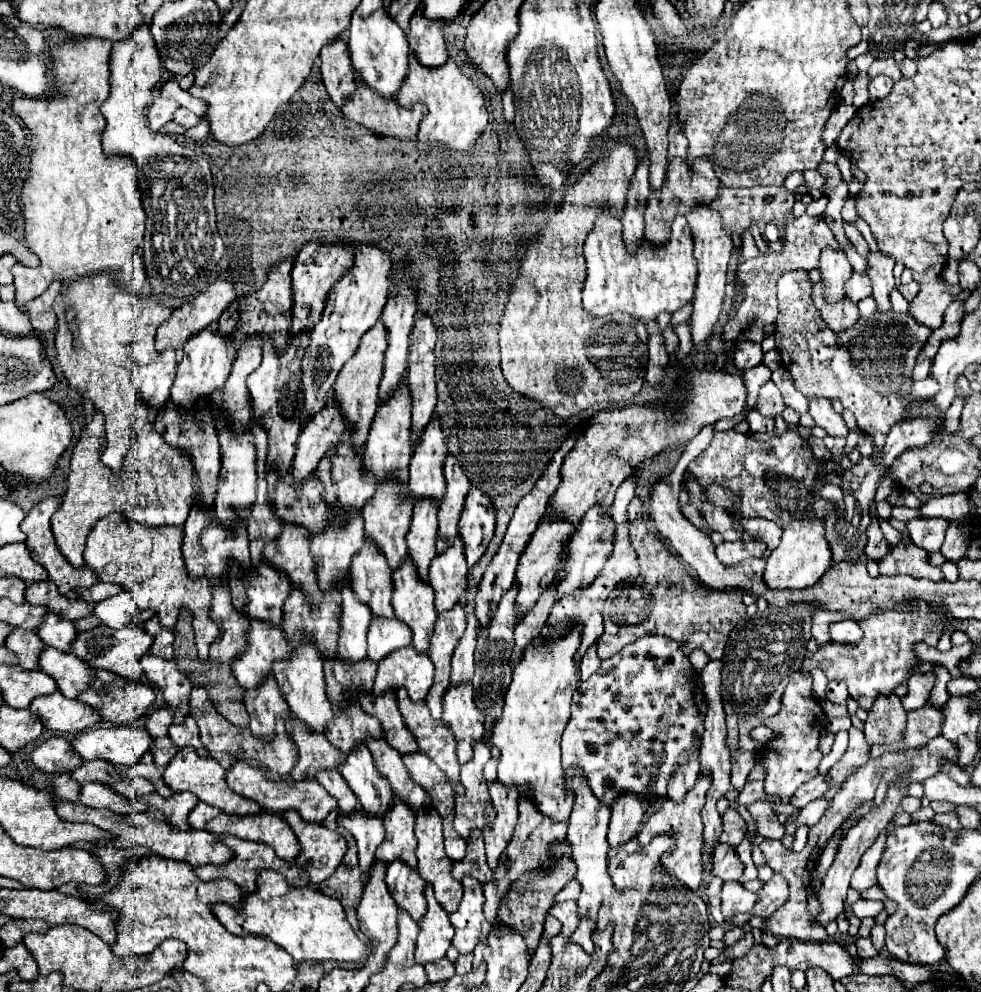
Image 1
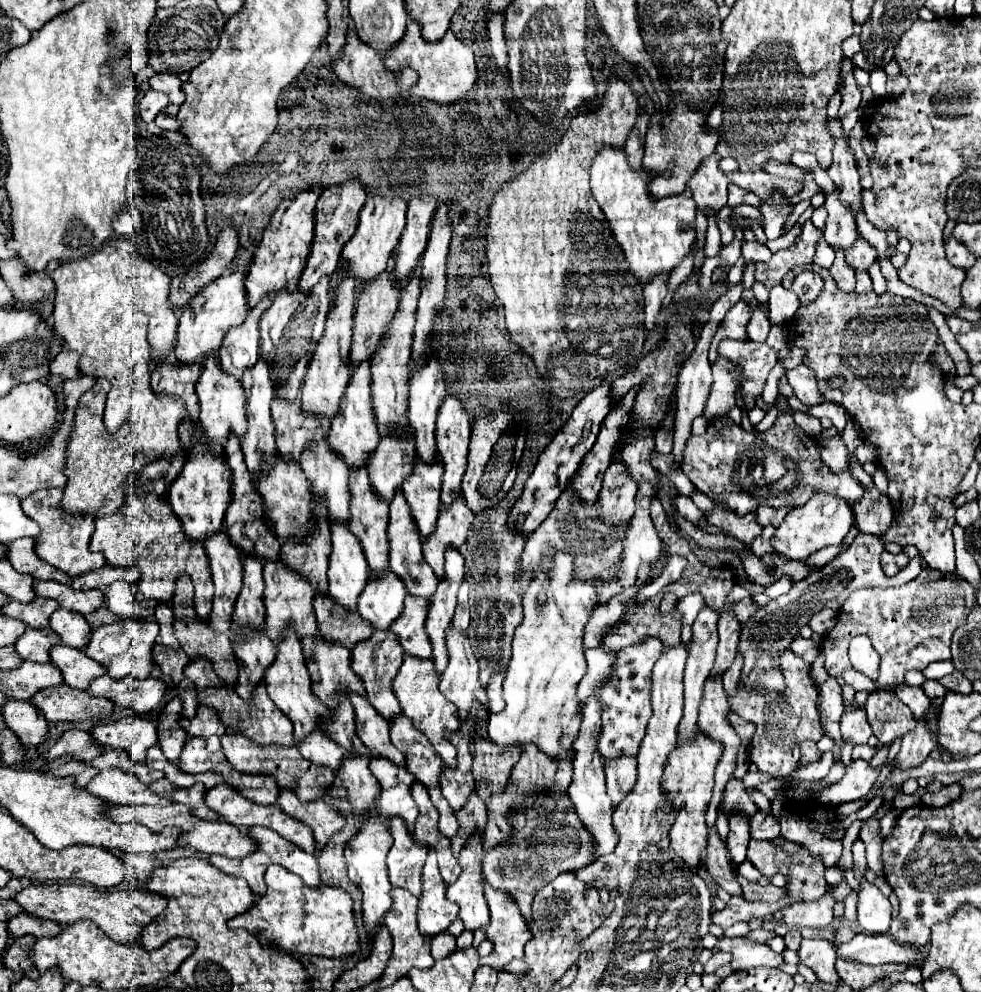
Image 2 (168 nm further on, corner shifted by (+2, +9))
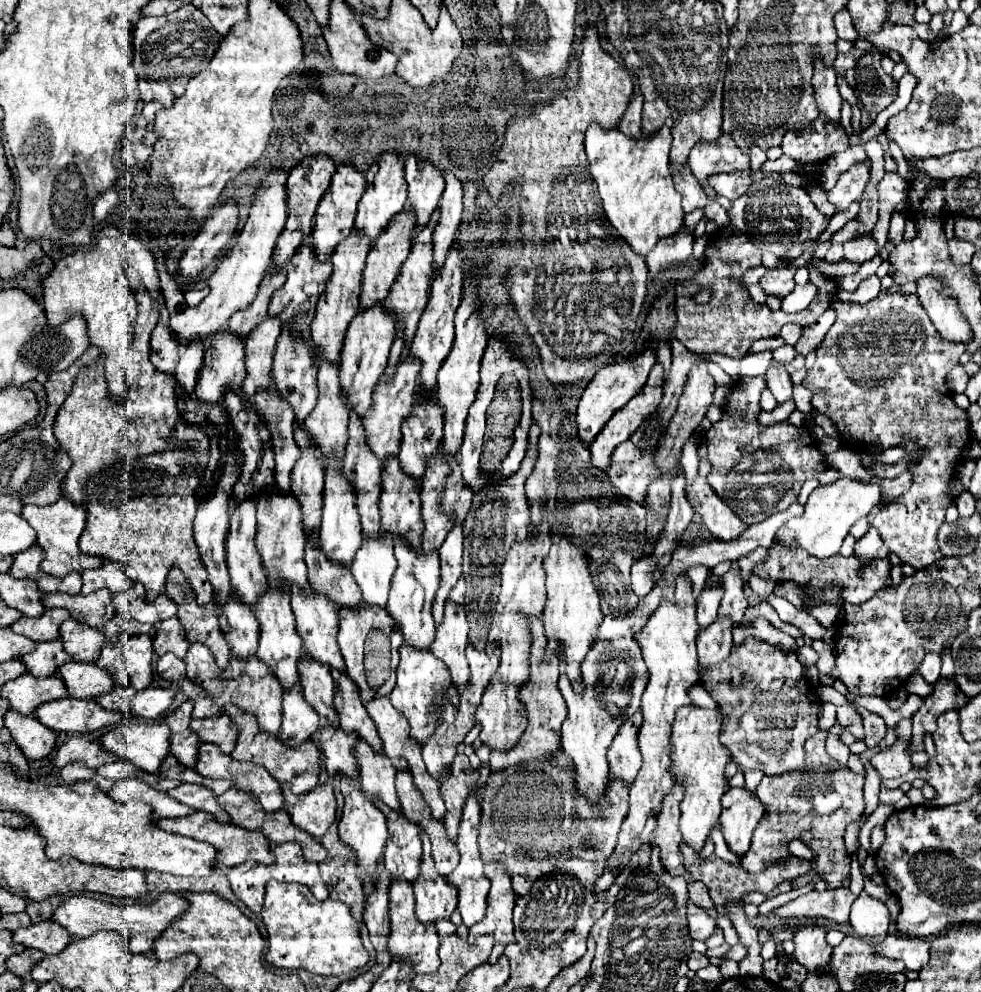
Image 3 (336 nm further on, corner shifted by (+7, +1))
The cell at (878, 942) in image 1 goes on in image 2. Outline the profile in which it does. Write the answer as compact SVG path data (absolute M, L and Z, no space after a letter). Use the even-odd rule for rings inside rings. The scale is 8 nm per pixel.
M865 876L861 878L859 902L857 902L857 922L865 932L885 934L891 924L891 902L881 894L881 890L869 882Z

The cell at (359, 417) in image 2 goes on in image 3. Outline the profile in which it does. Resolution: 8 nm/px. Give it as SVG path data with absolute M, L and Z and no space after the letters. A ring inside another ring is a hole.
M374 306L368 310L360 310L356 318L350 322L348 334L344 338L342 348L342 360L340 360L340 390L344 390L344 398L348 402L348 408L364 418L368 410L372 408L372 392L378 384L380 376L386 370L390 346L396 334L394 328L396 320L384 310L384 306Z

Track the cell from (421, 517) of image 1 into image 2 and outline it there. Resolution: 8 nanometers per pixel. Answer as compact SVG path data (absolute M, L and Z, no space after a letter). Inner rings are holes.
M415 458L413 472L403 482L403 494L407 498L407 504L411 508L411 514L415 518L415 524L421 532L421 538L427 538L433 534L433 526L437 522L437 510L439 510L439 494L441 494L441 460L435 458L435 462L419 462Z

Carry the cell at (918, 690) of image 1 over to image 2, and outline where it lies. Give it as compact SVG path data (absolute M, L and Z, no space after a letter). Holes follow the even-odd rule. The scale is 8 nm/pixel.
M935 662L933 666L929 666L929 668L923 670L922 673L925 674L927 678L935 678L935 680L939 680L939 678L951 674L953 670L955 670L955 668L953 668L953 662Z

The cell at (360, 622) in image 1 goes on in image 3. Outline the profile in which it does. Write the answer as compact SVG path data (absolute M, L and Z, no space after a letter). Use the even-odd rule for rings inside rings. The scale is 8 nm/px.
M330 468L326 472L326 484L324 484L324 506L322 506L322 526L320 526L320 546L330 562L336 562L340 566L350 566L352 558L356 556L356 550L362 544L362 530L360 530L360 518L356 512L356 500L352 486L340 472L334 472Z

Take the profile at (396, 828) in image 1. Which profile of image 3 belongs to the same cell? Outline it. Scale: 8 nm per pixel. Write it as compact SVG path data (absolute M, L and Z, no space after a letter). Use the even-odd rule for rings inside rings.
M356 742L356 758L360 762L360 790L370 800L378 798L392 810L400 810L398 794L396 794L396 774L398 770L406 770L408 764L394 762L386 754L376 754L366 742Z

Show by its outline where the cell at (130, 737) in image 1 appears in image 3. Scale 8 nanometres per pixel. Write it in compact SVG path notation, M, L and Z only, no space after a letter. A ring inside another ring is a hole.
M124 724L102 736L104 750L134 762L138 770L156 772L170 752L170 728L166 724Z

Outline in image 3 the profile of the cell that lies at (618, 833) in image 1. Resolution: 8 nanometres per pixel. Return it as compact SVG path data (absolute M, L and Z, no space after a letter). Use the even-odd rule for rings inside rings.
M638 710L630 720L626 720L620 726L620 730L614 736L612 746L608 748L608 754L606 754L610 774L614 774L628 788L634 784L640 764L642 764L642 756L640 756L638 742L636 742L640 724L642 724L642 712Z

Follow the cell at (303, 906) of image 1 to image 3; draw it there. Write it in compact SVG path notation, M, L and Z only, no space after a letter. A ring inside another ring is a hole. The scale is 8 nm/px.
M270 880L262 908L262 922L276 954L266 954L274 968L304 968L320 976L340 976L368 964L368 952L358 936L358 924L350 908L338 900L316 900L306 886Z

